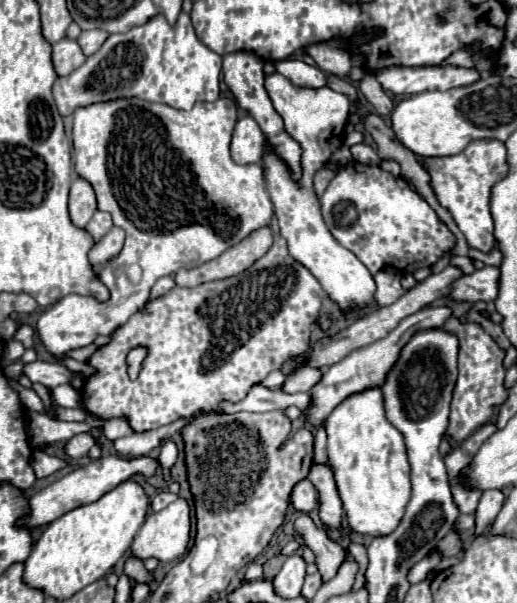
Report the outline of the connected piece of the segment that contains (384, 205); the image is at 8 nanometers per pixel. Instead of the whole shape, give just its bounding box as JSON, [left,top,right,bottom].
[321,165,455,275]

